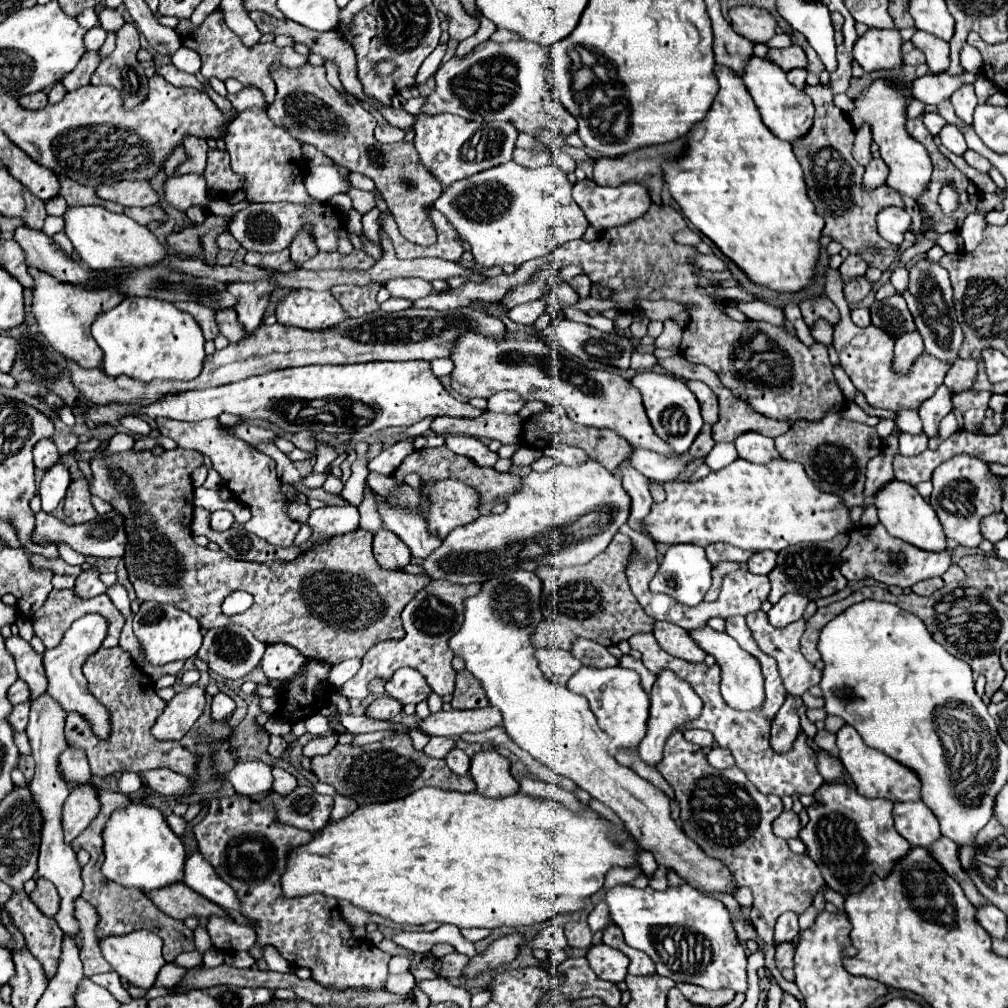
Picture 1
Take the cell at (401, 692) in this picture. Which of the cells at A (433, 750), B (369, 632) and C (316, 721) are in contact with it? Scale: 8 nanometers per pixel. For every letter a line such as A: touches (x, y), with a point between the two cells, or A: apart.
A: apart
B: apart
C: apart

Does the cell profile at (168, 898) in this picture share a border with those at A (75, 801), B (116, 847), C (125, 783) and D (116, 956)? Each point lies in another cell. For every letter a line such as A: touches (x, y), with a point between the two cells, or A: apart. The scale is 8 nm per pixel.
A: apart
B: touches (164, 887)
C: apart
D: apart

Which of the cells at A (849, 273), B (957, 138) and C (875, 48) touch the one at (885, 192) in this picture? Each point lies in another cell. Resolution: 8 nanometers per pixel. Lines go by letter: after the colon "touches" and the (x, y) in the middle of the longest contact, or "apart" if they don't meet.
A: touches (862, 258)
B: apart
C: touches (852, 48)

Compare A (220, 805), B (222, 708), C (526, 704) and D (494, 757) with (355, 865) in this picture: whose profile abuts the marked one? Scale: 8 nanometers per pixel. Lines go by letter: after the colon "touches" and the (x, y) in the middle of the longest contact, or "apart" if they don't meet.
A: touches (284, 870)
B: apart
C: touches (636, 843)
D: touches (495, 797)

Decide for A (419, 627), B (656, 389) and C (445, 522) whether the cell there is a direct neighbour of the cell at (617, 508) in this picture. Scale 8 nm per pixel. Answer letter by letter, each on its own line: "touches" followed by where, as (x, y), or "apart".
A: touches (456, 583)
B: apart
C: touches (461, 525)

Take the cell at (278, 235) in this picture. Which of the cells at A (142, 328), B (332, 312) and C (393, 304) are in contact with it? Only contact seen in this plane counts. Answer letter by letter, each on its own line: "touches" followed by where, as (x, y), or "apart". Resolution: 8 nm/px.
A: apart
B: apart
C: apart

